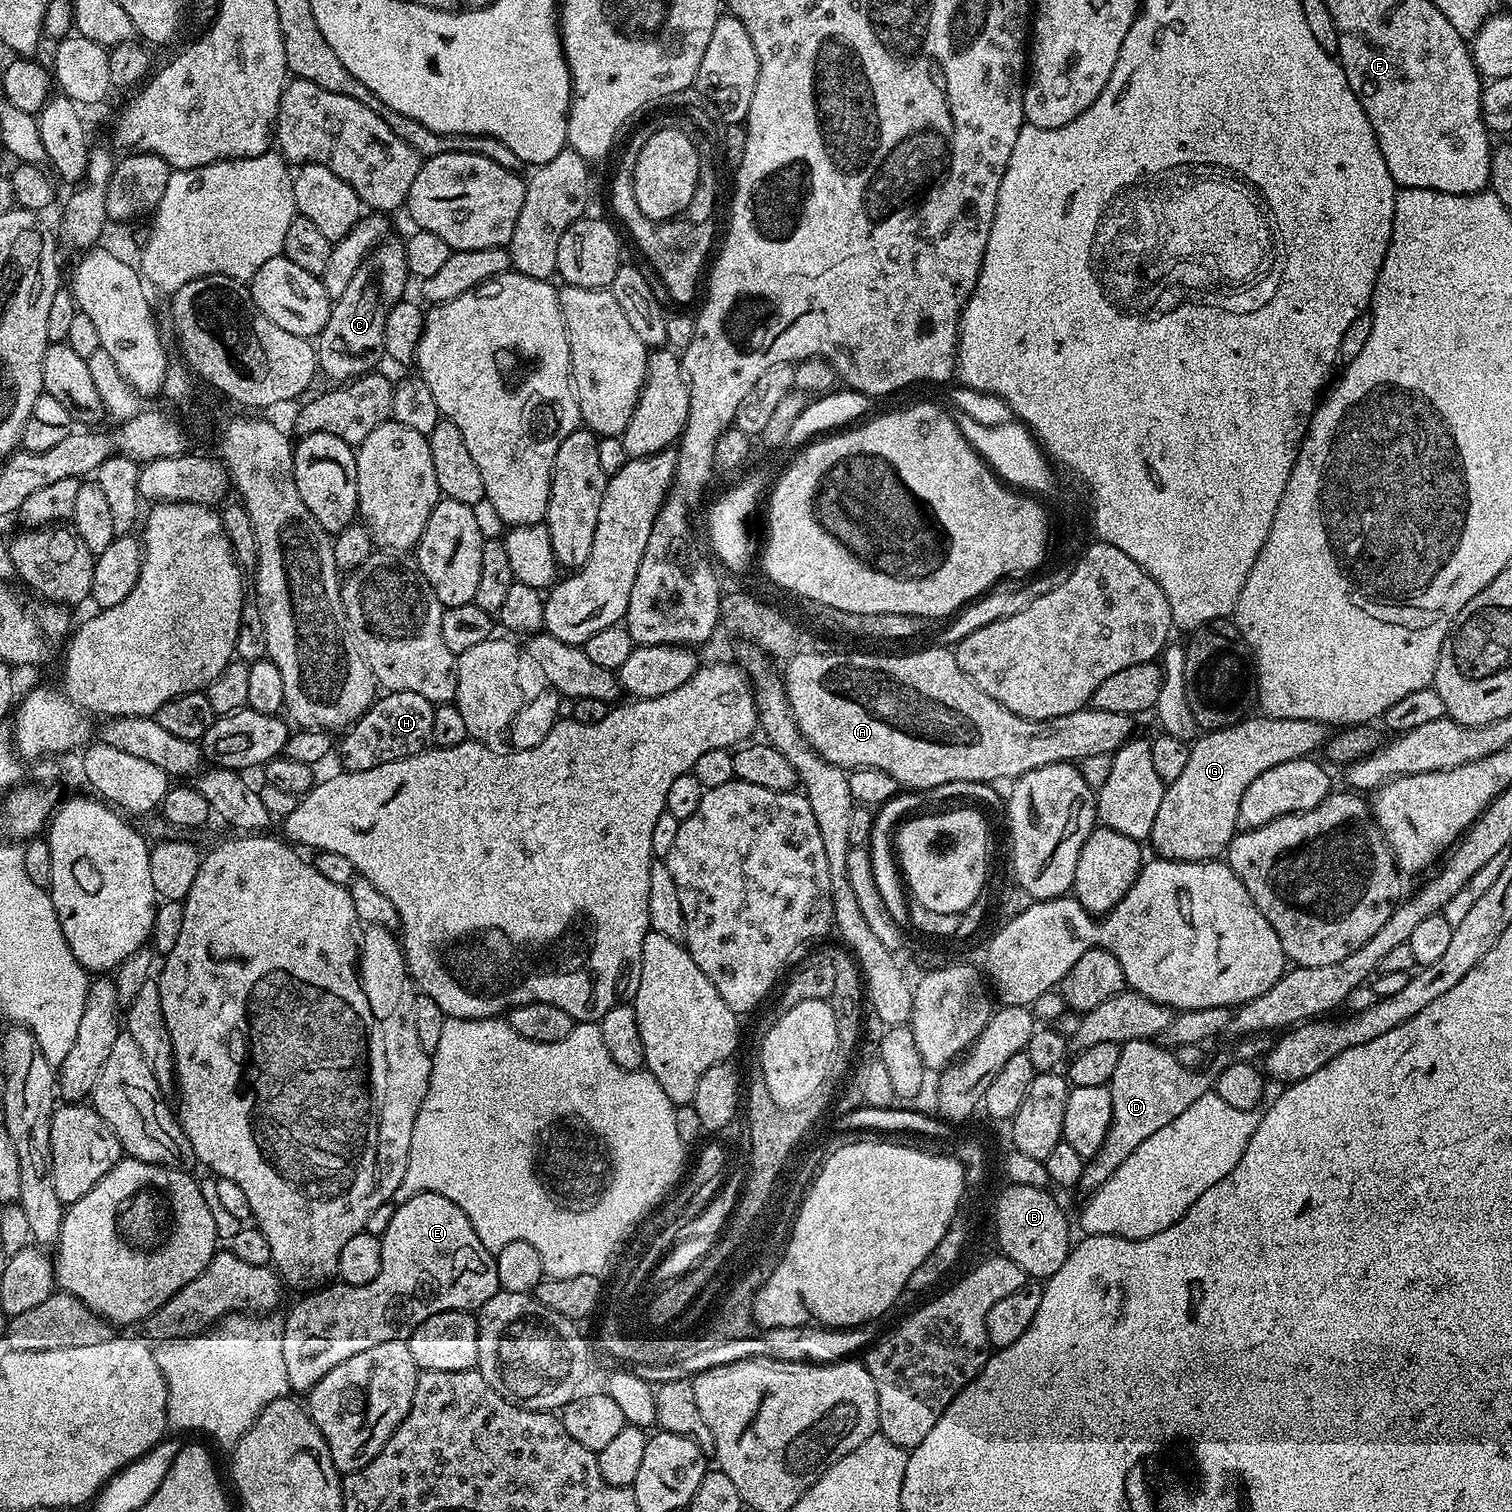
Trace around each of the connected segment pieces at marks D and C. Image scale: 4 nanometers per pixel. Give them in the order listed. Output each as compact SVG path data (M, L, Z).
M1127 1040L1120 1045L1118 1067L1114 1069L1110 1085L1112 1121L1100 1149L1085 1163L1079 1187L1091 1194L1111 1178L1114 1170L1162 1126L1174 1122L1178 1114L1190 1110L1198 1098L1213 1091L1214 1076L1208 1070L1187 1068L1178 1062L1175 1051L1152 1040Z
M381 239L369 251L364 264L358 266L354 278L350 278L350 286L346 286L346 290L342 290L342 294L335 297L330 318L318 337L318 343L315 345L318 368L323 375L325 372L332 382L351 382L356 377L373 371L377 367L376 363L382 360L386 314L390 314L390 310L399 300L405 299L404 283L409 283L410 280L403 243L399 239L388 239Z

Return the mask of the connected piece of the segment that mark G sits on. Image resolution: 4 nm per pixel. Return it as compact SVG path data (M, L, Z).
M1249 715L1229 728L1218 728L1197 735L1189 747L1190 762L1179 778L1164 789L1162 806L1154 817L1150 845L1161 860L1194 862L1223 857L1238 829L1238 806L1246 786L1274 766L1311 757L1323 749L1329 735L1327 724L1302 718L1273 718Z

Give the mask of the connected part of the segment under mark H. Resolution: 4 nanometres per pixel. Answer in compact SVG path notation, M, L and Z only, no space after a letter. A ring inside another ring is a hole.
M388 692L372 701L372 705L360 715L359 720L343 733L344 741L339 741L339 767L346 772L374 770L386 762L401 760L423 752L432 744L434 714L436 709L422 694L409 692Z

